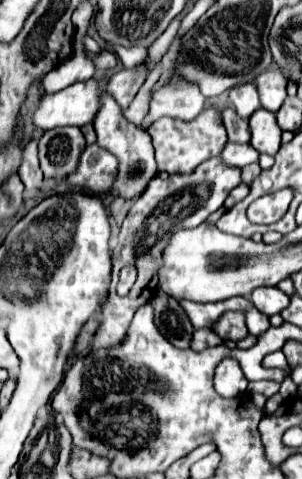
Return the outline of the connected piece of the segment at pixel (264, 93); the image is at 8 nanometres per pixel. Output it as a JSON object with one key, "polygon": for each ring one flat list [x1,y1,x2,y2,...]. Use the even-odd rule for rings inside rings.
{"polygon":[[268,70,256,78,256,88,260,94,262,108,270,112,278,112,286,98,286,76,280,70]]}

